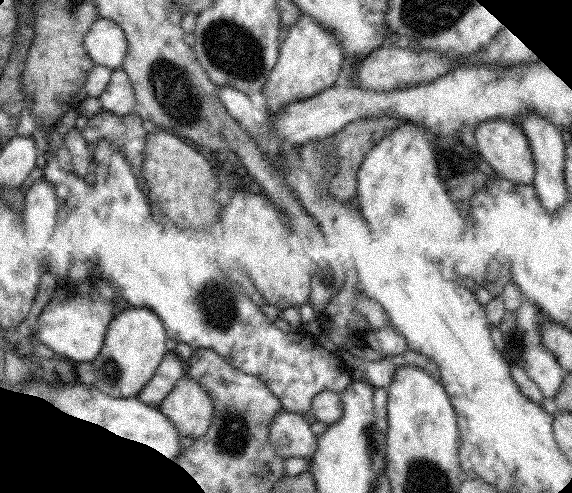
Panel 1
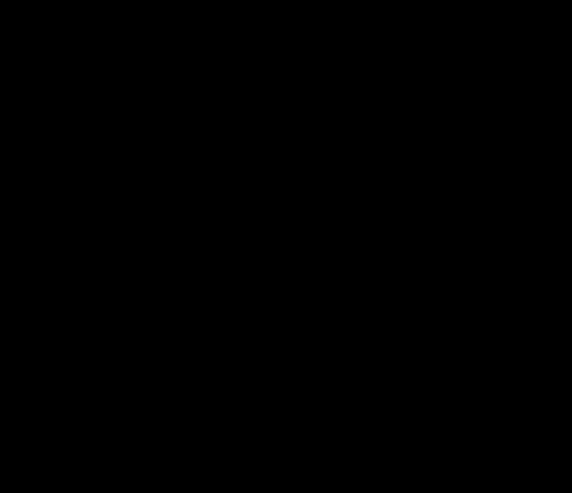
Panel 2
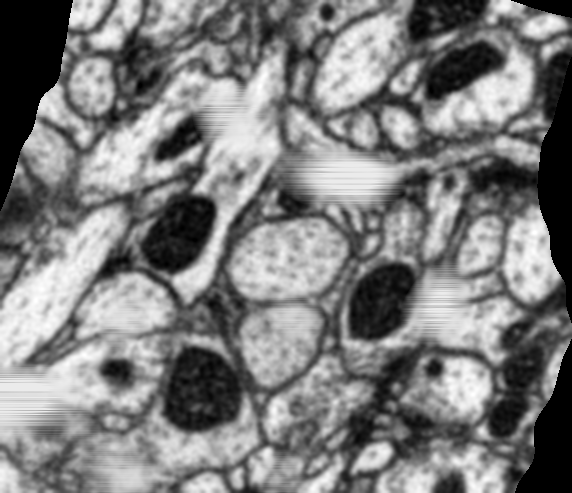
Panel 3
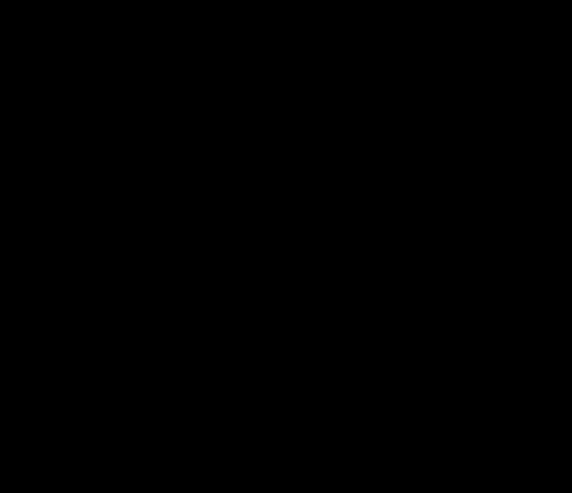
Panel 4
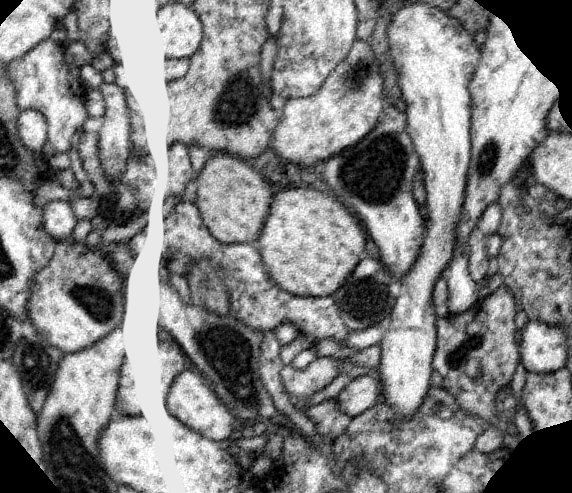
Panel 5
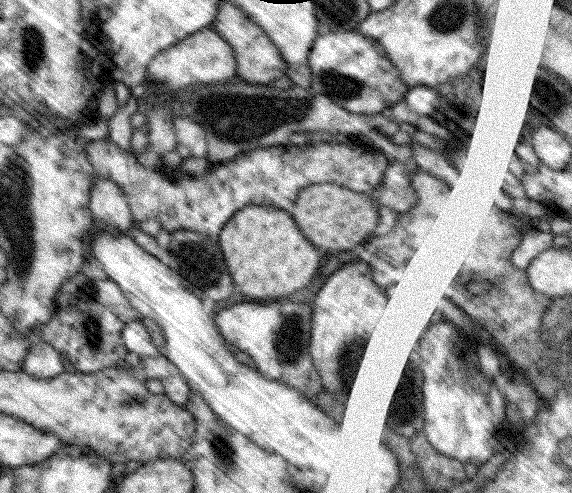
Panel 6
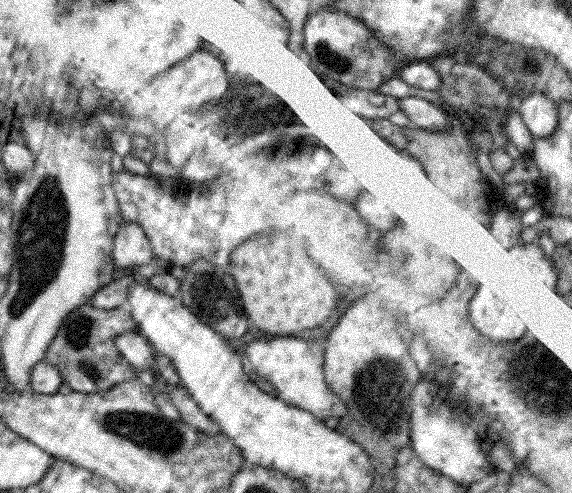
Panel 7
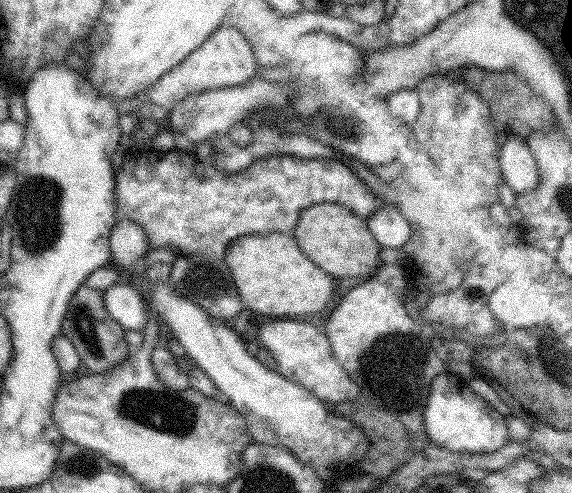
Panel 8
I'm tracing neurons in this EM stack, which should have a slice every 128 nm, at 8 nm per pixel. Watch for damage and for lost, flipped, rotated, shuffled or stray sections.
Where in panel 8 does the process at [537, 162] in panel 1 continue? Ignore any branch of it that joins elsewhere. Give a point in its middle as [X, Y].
[62, 206]

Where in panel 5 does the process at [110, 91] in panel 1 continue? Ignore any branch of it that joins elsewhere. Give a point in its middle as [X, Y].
[113, 138]

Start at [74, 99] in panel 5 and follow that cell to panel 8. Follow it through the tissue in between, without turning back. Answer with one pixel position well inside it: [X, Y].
[567, 201]

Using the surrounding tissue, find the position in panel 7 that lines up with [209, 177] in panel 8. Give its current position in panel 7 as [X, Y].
[191, 187]

